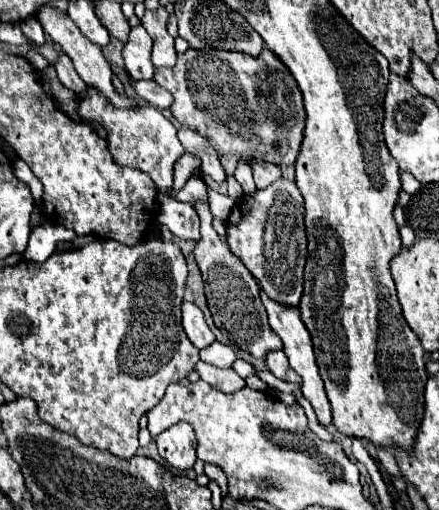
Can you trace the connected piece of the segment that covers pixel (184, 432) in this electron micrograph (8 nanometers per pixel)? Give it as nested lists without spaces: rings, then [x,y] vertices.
[[[175,424],[155,438],[159,456],[177,470],[191,470],[195,456],[195,432],[189,424]]]

